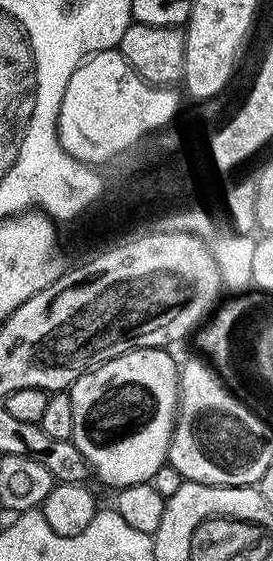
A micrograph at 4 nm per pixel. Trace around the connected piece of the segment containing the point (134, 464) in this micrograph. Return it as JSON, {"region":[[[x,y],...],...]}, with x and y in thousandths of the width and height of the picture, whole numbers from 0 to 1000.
{"region":[[[601,620],[582,624],[484,624],[473,631],[410,638],[399,645],[377,645],[370,652],[304,667],[245,697],[256,706],[256,720],[271,727],[271,763],[256,784],[337,831],[341,847],[355,854],[366,850],[388,865],[410,866],[407,870],[553,859],[564,841],[579,841],[579,834],[604,831],[615,822],[615,793],[630,783],[630,766],[645,759],[645,697],[652,693],[652,645],[641,645],[615,629],[619,626]]]}

